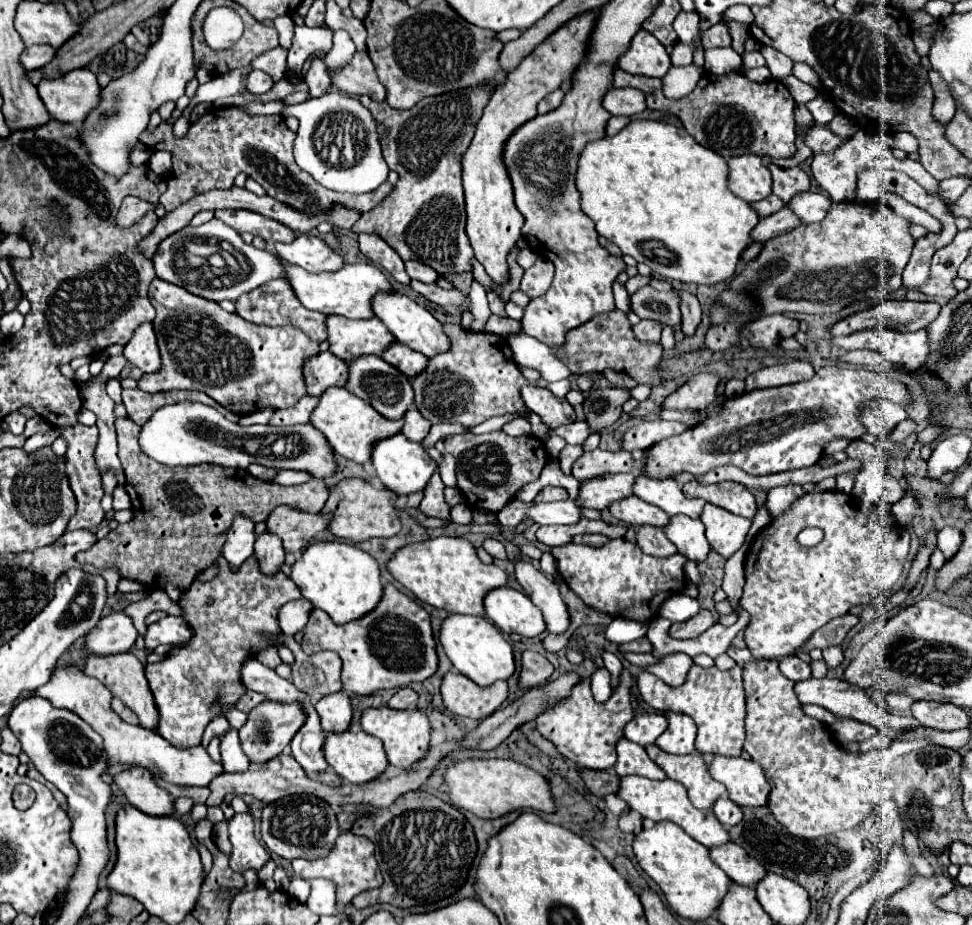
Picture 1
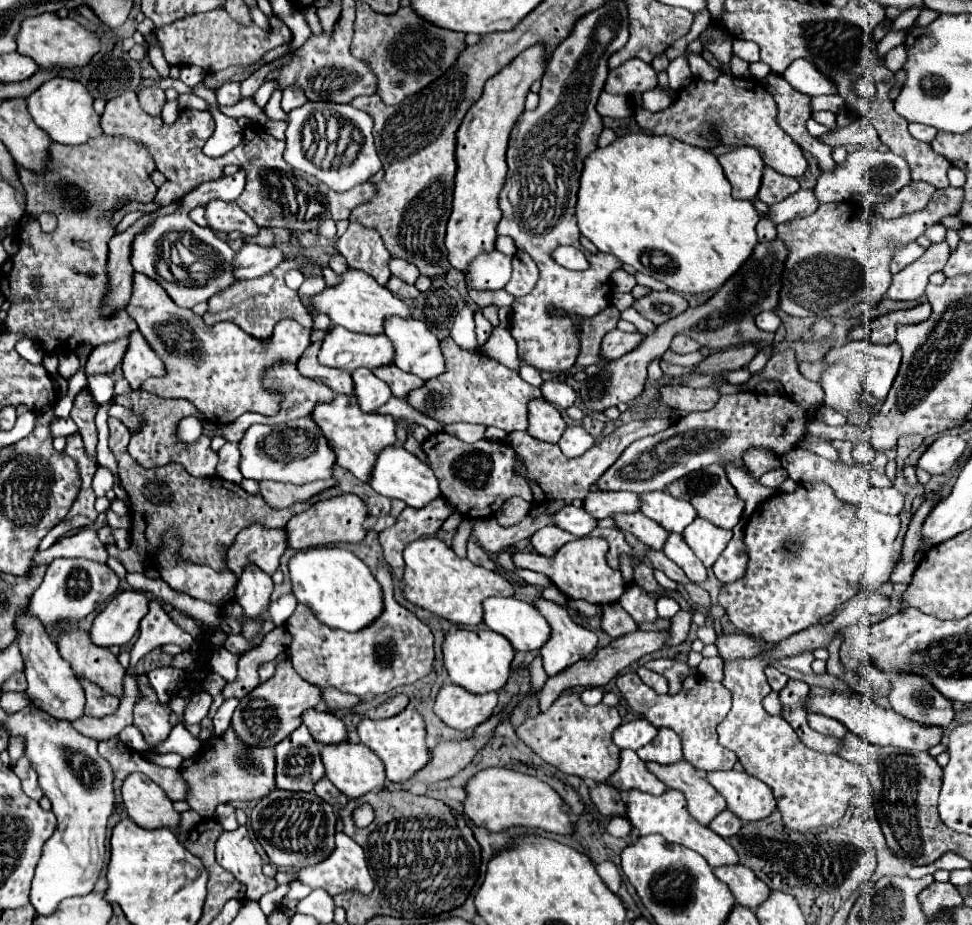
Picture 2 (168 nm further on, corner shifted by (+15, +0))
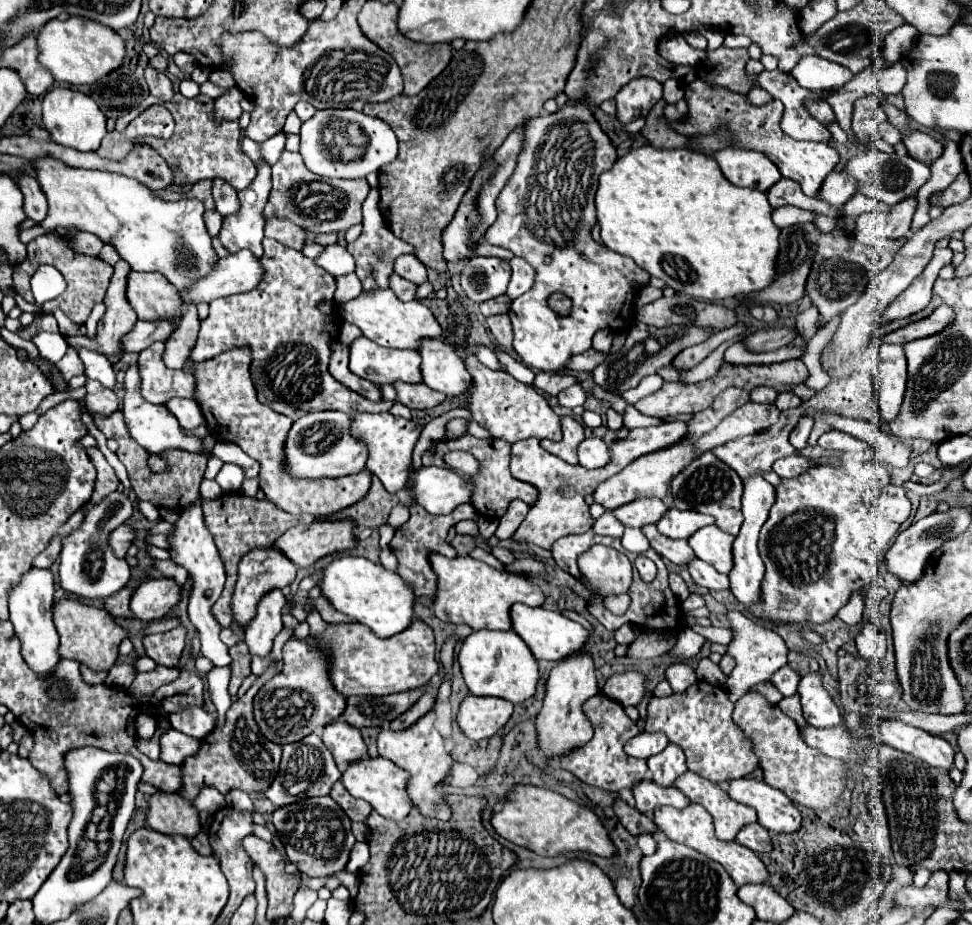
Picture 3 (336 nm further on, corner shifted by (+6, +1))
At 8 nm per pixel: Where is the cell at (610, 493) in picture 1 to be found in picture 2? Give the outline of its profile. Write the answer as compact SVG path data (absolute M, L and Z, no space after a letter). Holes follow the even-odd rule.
M593 491L585 499L585 511L595 519L639 511L639 495L625 491Z

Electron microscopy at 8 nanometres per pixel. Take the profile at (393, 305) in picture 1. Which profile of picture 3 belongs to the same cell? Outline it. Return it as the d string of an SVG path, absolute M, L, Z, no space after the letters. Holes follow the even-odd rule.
M422 338L420 340L420 348L418 348L418 354L422 358L422 364L420 364L420 370L422 370L422 380L424 384L432 386L434 390L438 392L444 392L448 398L456 398L460 396L468 386L470 386L470 374L462 362L460 356L454 354L454 350L444 344L442 340L438 338Z

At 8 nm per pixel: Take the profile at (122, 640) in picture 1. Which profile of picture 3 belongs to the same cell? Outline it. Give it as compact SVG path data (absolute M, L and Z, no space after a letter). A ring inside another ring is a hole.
M152 578L148 582L142 582L134 590L130 598L130 612L140 622L156 622L178 600L180 600L180 588L176 586L174 580Z

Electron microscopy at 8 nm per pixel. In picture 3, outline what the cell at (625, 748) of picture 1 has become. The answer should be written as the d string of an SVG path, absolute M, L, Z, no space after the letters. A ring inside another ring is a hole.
M640 780L634 788L632 788L632 796L636 800L636 808L642 814L652 814L656 806L668 804L674 808L684 808L690 804L690 800L674 786L660 786L654 780Z

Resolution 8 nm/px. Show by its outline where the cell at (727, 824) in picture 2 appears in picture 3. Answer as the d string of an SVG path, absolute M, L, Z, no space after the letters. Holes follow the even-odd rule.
M758 822L742 826L736 834L736 842L740 842L742 846L754 850L754 852L768 852L772 850L770 844L770 832L766 828L762 828Z

